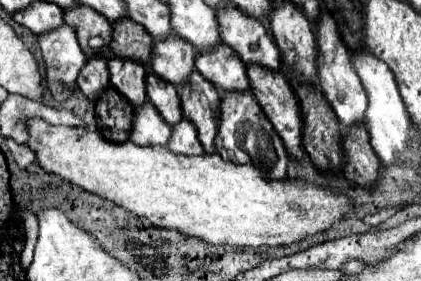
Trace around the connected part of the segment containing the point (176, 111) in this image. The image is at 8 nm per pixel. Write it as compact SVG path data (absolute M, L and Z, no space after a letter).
M153 72L147 74L145 82L147 82L147 96L155 104L155 108L163 116L163 120L167 124L171 124L171 126L177 124L183 118L181 100L179 100L177 88L171 82L167 82L167 80L161 80Z

